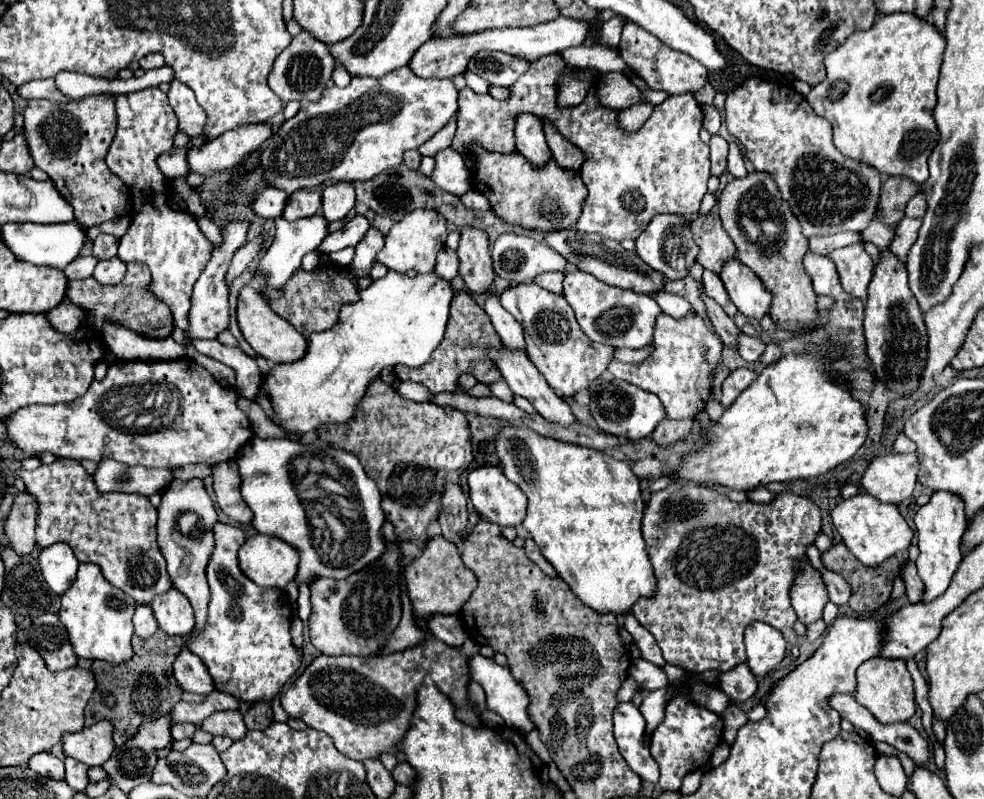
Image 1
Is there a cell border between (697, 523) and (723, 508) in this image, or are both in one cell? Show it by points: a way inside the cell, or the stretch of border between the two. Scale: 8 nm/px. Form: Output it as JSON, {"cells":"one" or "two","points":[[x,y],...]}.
{"cells":"one","points":[[710,521]]}

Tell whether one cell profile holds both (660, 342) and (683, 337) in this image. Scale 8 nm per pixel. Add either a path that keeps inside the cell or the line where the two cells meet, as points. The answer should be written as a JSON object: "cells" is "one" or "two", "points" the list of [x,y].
{"cells":"one","points":[[675,338]]}

